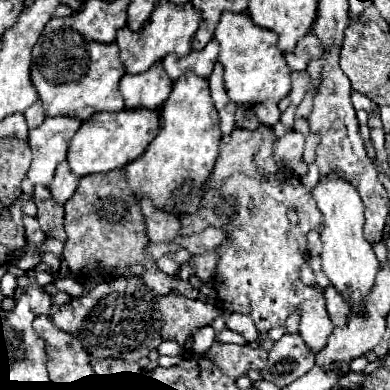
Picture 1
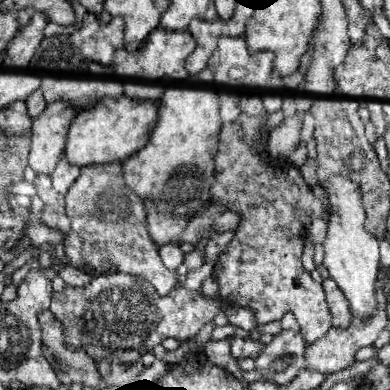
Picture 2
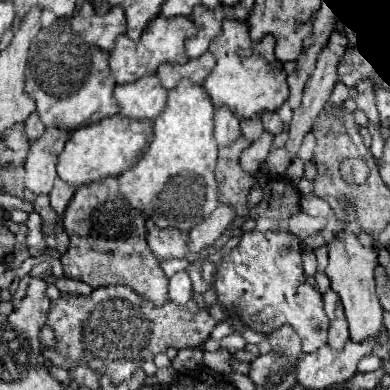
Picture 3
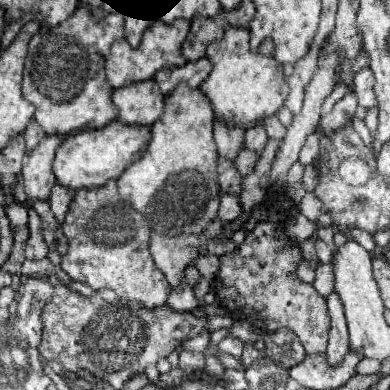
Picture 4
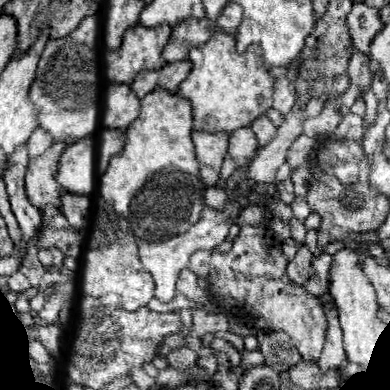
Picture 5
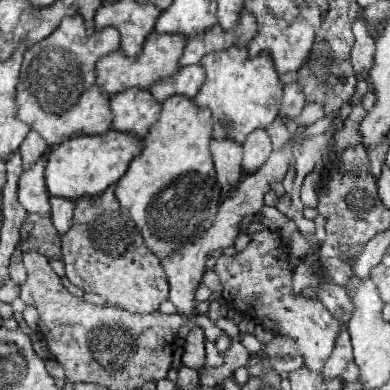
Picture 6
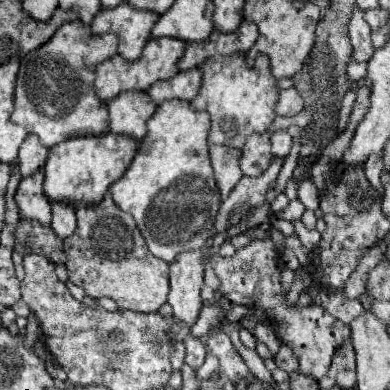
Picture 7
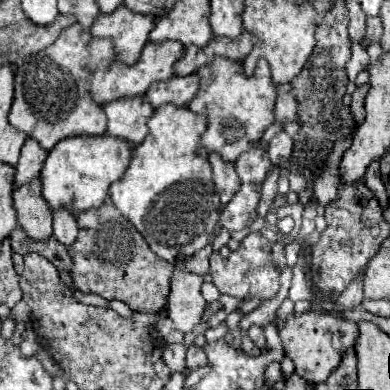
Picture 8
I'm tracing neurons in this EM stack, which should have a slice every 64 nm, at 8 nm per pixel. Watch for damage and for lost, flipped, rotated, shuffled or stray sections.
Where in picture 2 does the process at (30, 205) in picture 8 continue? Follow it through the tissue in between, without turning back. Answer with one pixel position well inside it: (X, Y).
(50, 130)

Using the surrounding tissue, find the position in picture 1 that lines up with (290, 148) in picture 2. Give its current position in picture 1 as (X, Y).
(288, 161)

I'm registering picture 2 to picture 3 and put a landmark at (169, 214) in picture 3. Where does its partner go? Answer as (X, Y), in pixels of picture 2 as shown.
(170, 206)

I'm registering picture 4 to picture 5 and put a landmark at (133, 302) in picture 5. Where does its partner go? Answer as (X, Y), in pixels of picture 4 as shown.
(150, 304)

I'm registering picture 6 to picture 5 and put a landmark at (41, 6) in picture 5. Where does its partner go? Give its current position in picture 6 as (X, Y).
(23, 4)

